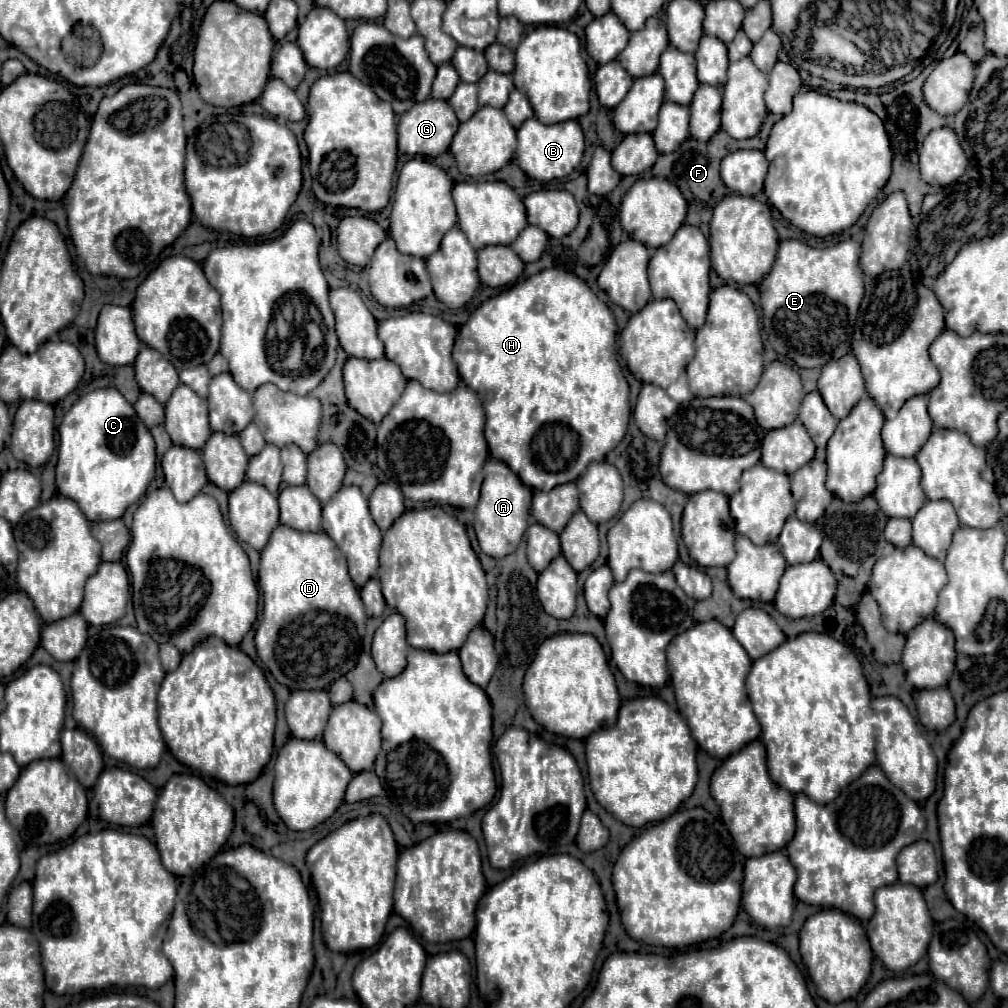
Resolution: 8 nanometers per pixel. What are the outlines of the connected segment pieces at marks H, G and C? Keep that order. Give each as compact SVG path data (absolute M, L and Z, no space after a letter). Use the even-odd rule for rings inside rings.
M563 269L539 271L537 275L487 299L471 315L471 329L469 319L459 327L453 361L457 363L465 385L483 401L489 453L493 459L505 461L527 487L549 491L557 485L575 481L591 461L603 461L605 455L625 437L631 405L629 385L617 361L615 335L617 325L611 309L597 299L583 279ZM471 341L475 343L477 357L475 365L469 369L469 349L473 349L469 347ZM557 431L561 437L563 433L567 437L573 433L575 447L559 447L557 441L551 441Z
M421 101L413 105L413 109L405 111L399 117L399 153L403 155L425 155L425 157L437 157L439 153L447 151L451 145L451 139L459 127L459 121L447 101Z
M95 389L81 397L63 417L59 425L59 457L57 457L57 489L63 497L73 499L89 521L121 519L125 509L139 503L147 485L155 475L155 443L149 429L137 417L133 405L115 389Z

